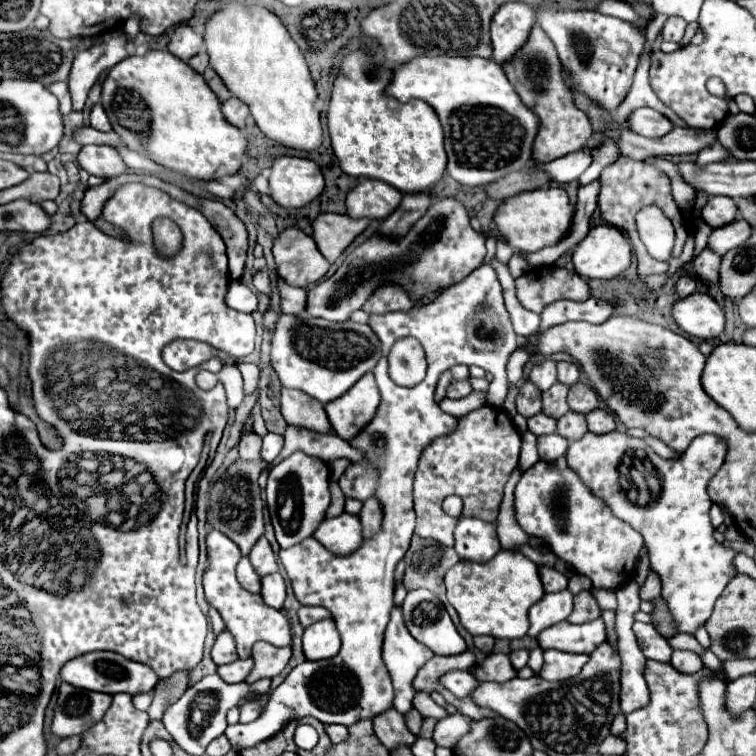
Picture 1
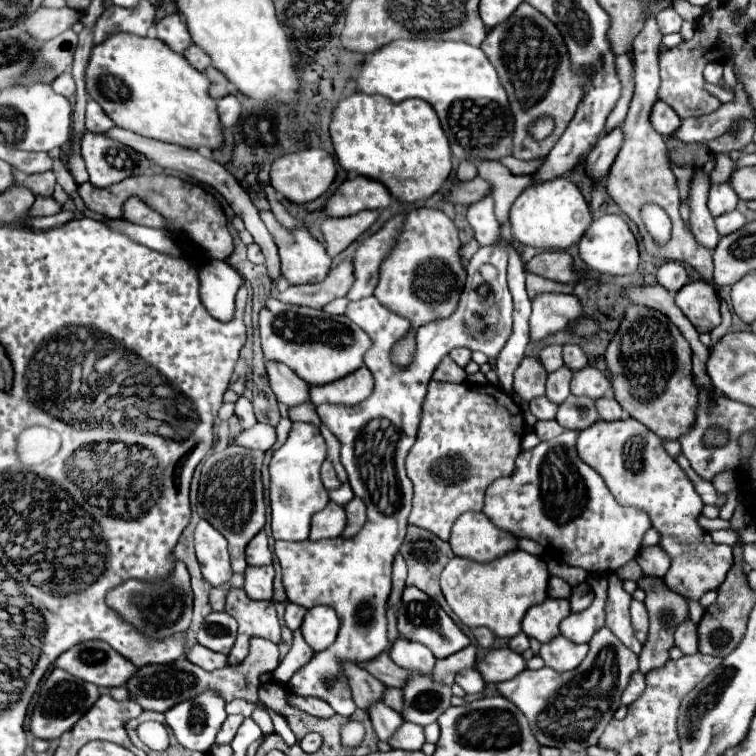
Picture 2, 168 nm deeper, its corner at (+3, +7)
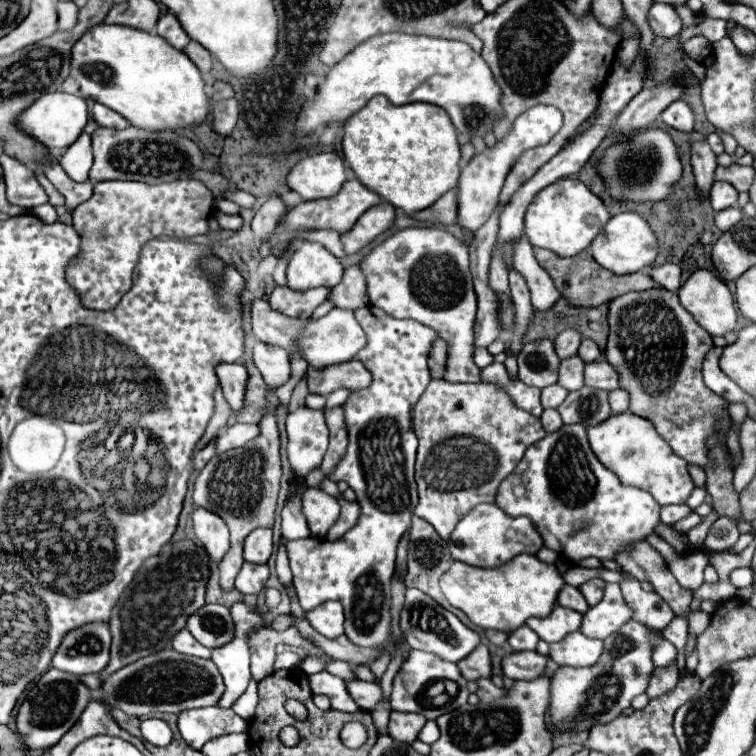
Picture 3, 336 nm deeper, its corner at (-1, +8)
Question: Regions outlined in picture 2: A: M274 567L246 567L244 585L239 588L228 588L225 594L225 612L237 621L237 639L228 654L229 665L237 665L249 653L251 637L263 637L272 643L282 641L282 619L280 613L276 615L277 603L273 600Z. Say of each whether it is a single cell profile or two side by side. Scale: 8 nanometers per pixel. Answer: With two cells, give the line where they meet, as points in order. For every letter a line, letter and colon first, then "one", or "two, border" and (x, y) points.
A: two, border (242, 586), (243, 590), (254, 599), (272, 600)

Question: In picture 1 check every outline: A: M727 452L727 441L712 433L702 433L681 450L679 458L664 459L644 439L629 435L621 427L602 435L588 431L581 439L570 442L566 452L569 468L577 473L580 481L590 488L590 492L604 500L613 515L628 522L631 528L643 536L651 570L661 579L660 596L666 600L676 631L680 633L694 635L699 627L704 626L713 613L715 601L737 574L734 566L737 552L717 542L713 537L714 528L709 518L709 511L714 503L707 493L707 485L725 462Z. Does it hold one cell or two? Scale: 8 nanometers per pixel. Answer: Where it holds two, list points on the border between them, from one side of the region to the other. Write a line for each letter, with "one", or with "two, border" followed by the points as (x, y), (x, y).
A: one

